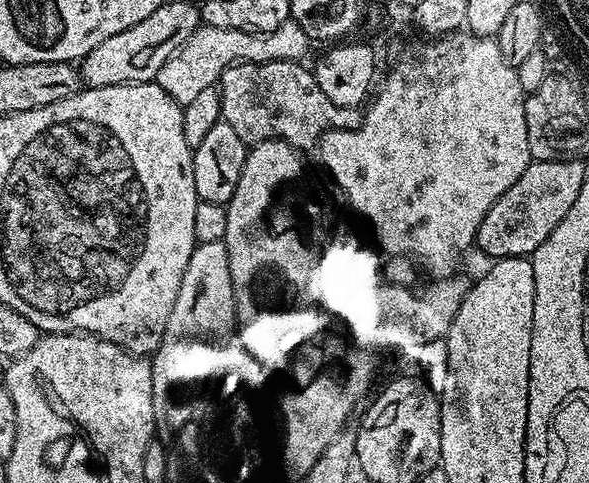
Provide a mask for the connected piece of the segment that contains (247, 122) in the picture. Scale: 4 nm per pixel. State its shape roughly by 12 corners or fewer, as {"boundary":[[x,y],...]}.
{"boundary":[[297,61],[236,63],[221,119],[247,145],[301,145],[305,123],[358,127]]}

